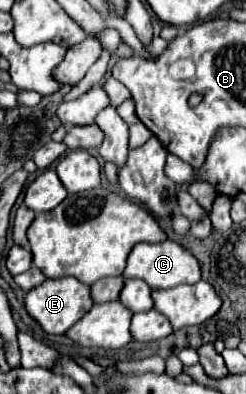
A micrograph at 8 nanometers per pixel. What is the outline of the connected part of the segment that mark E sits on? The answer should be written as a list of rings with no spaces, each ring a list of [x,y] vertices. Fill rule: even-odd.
[[[57,278],[57,280],[45,280],[25,296],[25,310],[27,314],[39,322],[39,326],[47,334],[65,334],[89,308],[93,306],[93,300],[89,296],[89,286],[81,284],[77,278]]]

